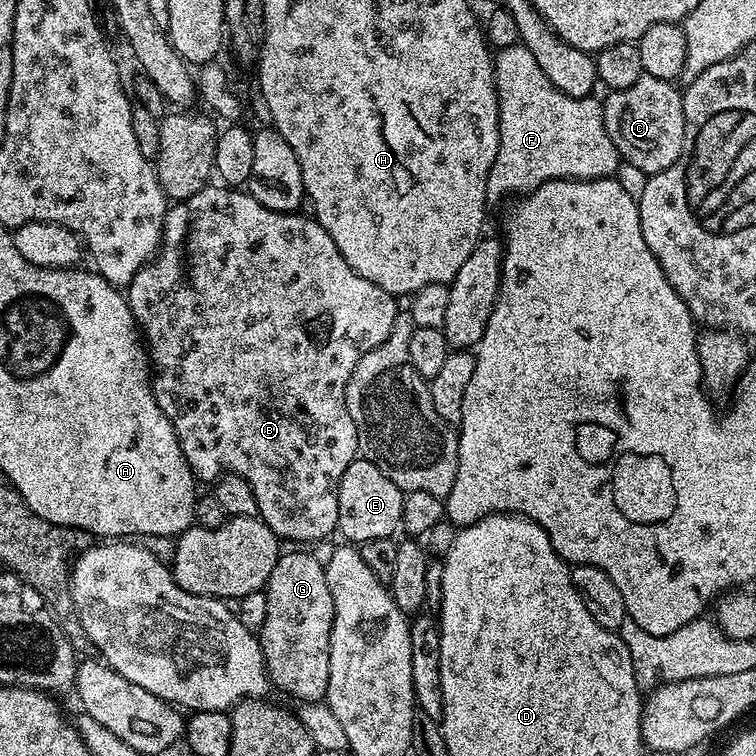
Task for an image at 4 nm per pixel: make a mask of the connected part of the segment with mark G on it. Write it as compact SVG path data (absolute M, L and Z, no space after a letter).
M300 550L304 552L288 552L285 551L278 558L278 562L274 566L274 570L270 574L266 585L266 622L261 626L258 637L262 654L265 658L265 666L268 670L268 679L276 688L280 687L288 696L293 696L296 702L314 703L323 701L328 694L328 683L330 682L330 630L334 622L334 598L330 598L330 586L326 582L326 574L324 573L324 564L316 556L311 556L311 551Z

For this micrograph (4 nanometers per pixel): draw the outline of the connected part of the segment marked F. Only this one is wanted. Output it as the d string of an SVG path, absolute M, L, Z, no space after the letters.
M519 42L495 53L492 74L496 81L500 145L498 154L494 154L494 166L490 166L490 174L486 178L486 201L489 205L507 196L523 197L551 180L603 180L617 175L622 161L618 150L610 142L610 134L606 134L604 106L595 95L570 98L570 94L562 94L562 90L558 90L550 78L542 74L538 58L534 58L534 54L530 54L530 50Z

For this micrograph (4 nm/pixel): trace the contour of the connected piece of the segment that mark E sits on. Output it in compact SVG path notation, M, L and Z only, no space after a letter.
M357 458L346 466L342 482L338 482L338 522L339 535L344 535L349 545L359 546L374 542L374 538L392 538L397 534L396 527L404 519L404 501L406 494L374 462Z

